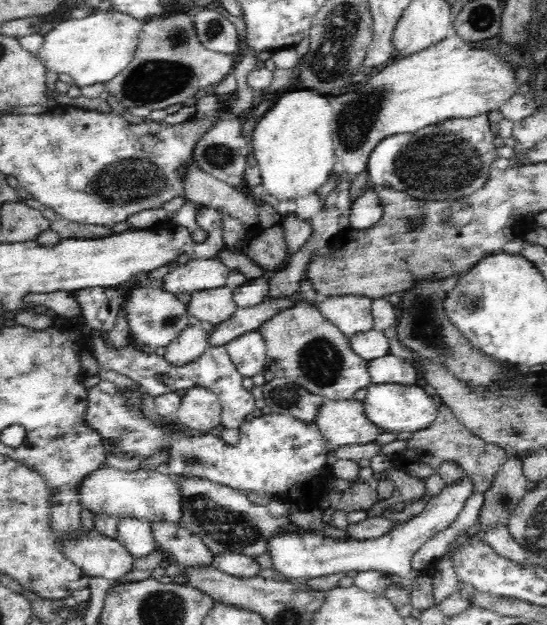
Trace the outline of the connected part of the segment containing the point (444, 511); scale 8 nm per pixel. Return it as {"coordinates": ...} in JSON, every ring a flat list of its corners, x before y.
{"coordinates":[[464,476,453,484,447,484,426,502,425,508,413,518,397,525,391,532,375,540,357,540,353,538,334,539,319,533,295,533,283,531,276,534,268,544,268,554,272,558,272,568,287,578,317,578,339,572,356,573,361,570,393,572,406,582,412,581,422,572,413,570,409,560,425,542,438,532,445,530,464,509,465,503,474,490,471,477]]}

